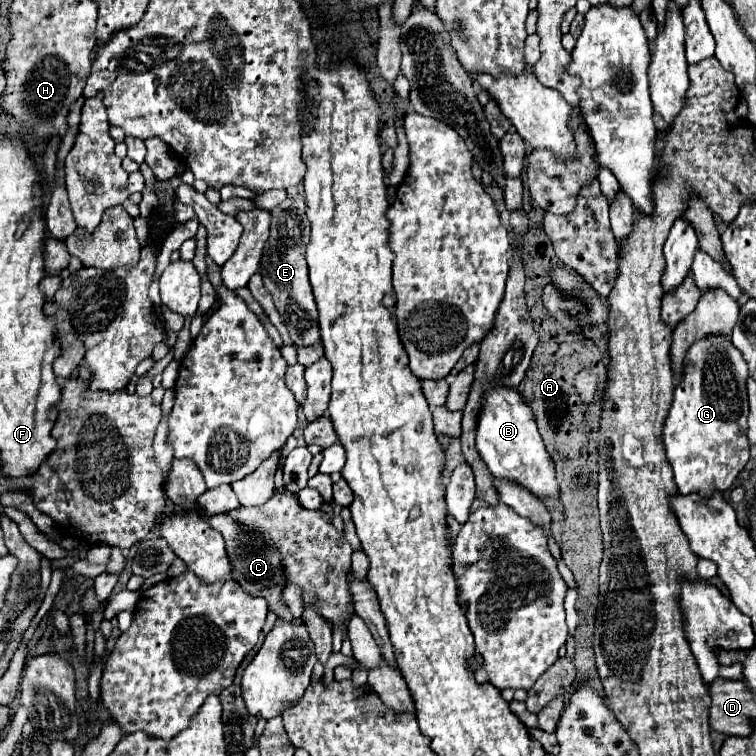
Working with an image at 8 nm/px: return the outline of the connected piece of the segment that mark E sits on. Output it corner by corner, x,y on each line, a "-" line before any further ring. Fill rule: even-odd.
290,195
286,201
276,205
270,213
272,213
270,239
264,247
264,255
260,263
260,275
264,279
264,287
270,291
274,305
282,321
286,323
294,345
298,347
314,345
320,339
320,327
318,327
316,303
308,283
308,267
304,259
304,251
308,245
308,219
306,219
304,195
296,195
296,197

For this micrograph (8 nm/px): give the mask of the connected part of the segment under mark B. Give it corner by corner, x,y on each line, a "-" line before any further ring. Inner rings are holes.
498,387
490,391
486,397
488,399
484,399
484,405
478,417
476,449
480,451
480,457
484,459
492,475
508,481
516,481
520,487
532,491
532,495
536,495
542,501
548,501
548,499
558,501
560,489
556,479
556,467
550,453
544,447
544,441
538,433
530,407
522,401
516,389

